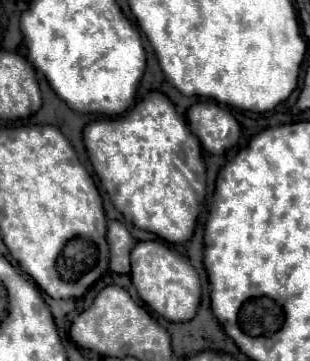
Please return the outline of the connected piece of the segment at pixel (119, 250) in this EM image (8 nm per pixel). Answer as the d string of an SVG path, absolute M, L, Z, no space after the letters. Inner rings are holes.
M109 222L109 230L107 230L107 242L109 242L109 250L111 250L111 272L115 274L129 274L131 266L129 266L129 252L135 244L133 236L129 234L129 230L121 224L121 222Z

